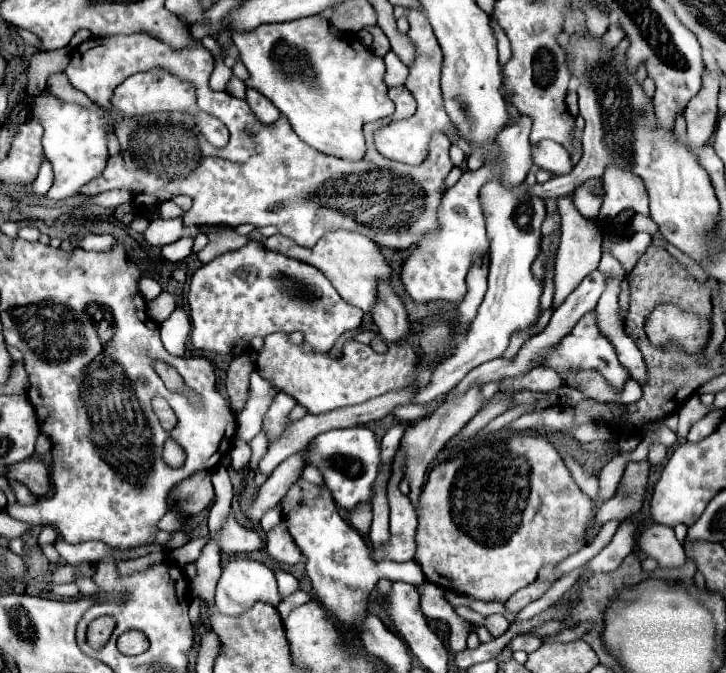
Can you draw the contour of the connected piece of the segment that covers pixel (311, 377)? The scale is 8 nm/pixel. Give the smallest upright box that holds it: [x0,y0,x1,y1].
[256,334,418,414]

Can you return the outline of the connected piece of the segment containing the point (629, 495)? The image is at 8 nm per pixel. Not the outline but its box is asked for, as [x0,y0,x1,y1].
[596,460,650,526]

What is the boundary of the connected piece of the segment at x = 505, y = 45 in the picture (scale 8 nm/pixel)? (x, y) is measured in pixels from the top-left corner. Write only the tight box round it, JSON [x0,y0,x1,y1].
[492,20,512,66]

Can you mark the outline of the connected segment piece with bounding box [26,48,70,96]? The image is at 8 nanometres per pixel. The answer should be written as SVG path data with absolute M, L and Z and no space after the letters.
M66 48L36 52L28 67L27 94L36 96L44 91L49 76L56 72L64 72L68 62L70 62L70 48L68 48L68 56L66 56Z

